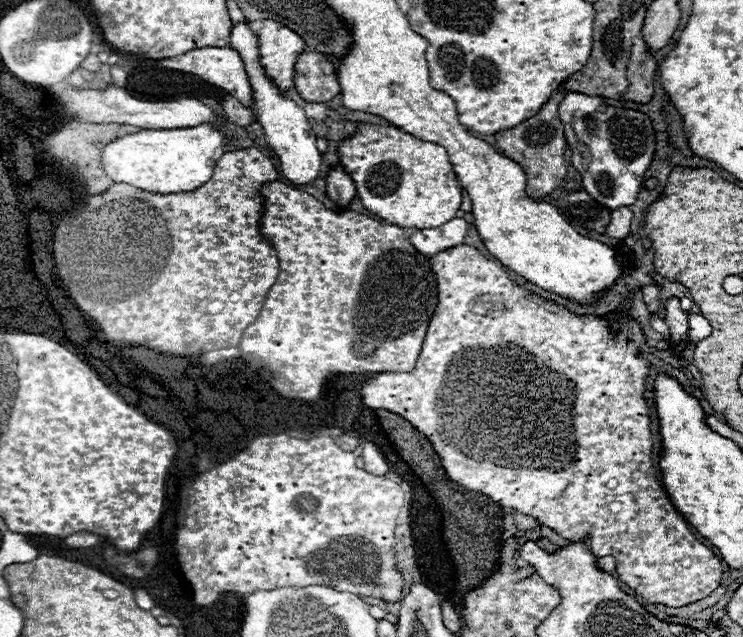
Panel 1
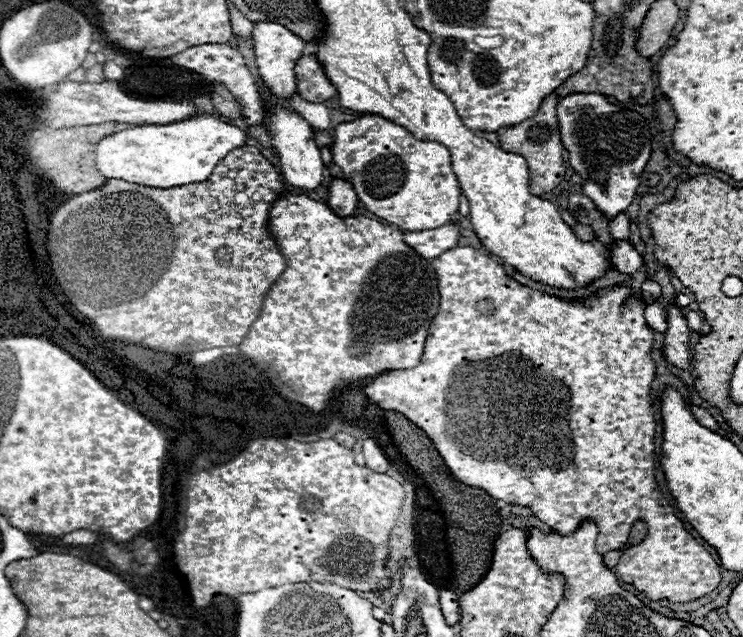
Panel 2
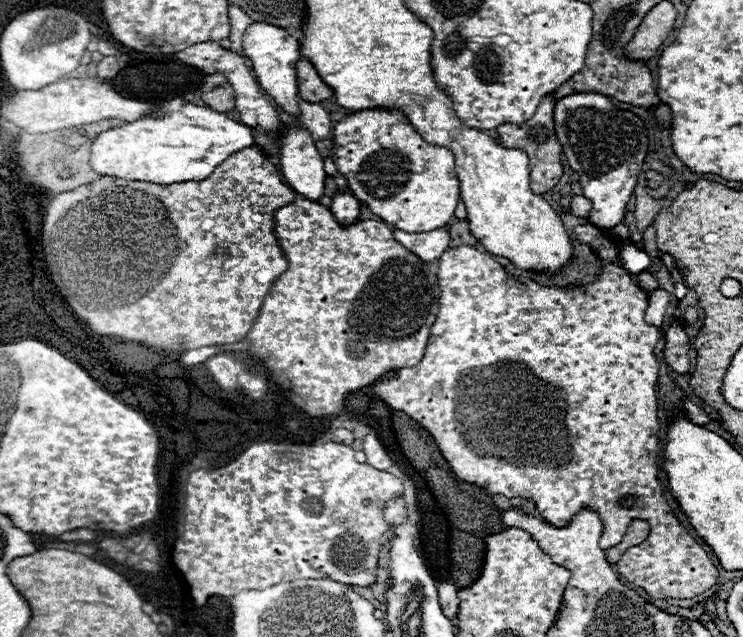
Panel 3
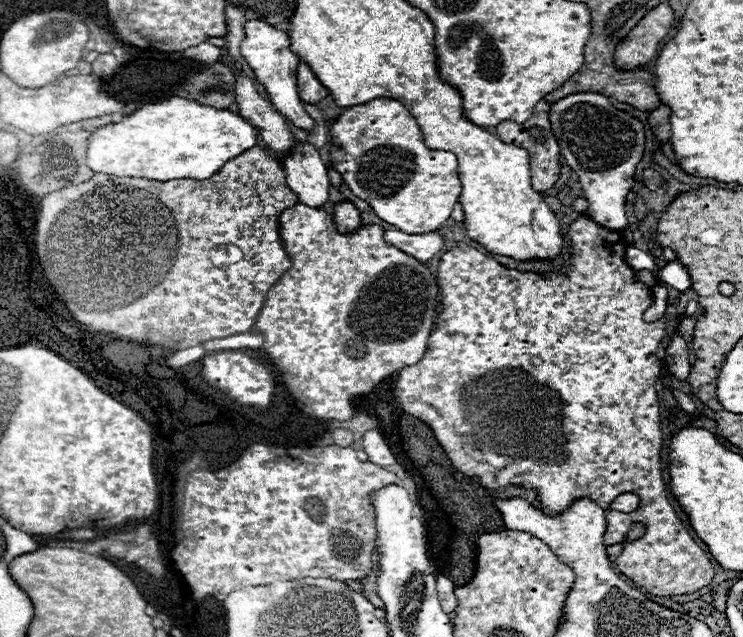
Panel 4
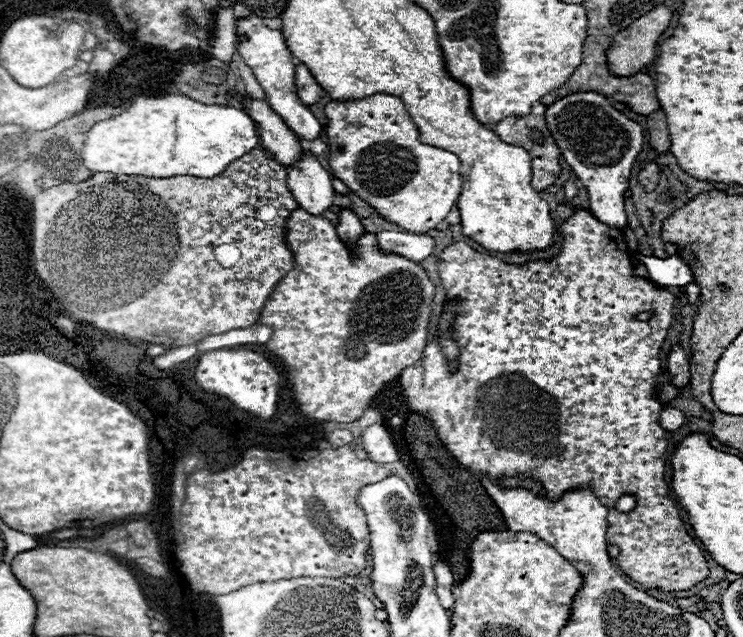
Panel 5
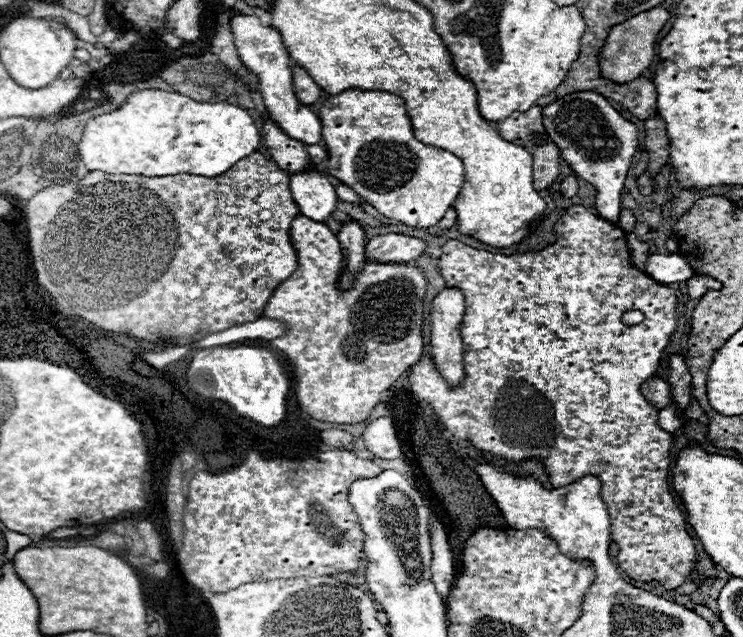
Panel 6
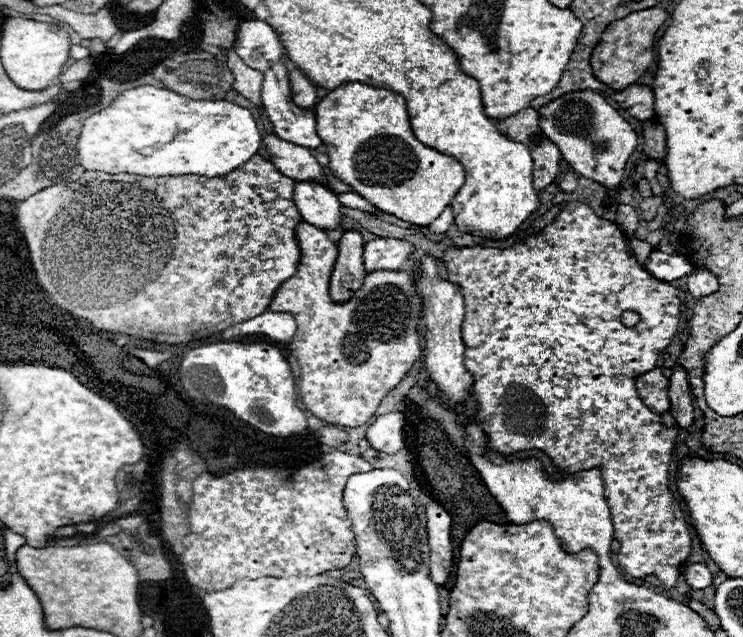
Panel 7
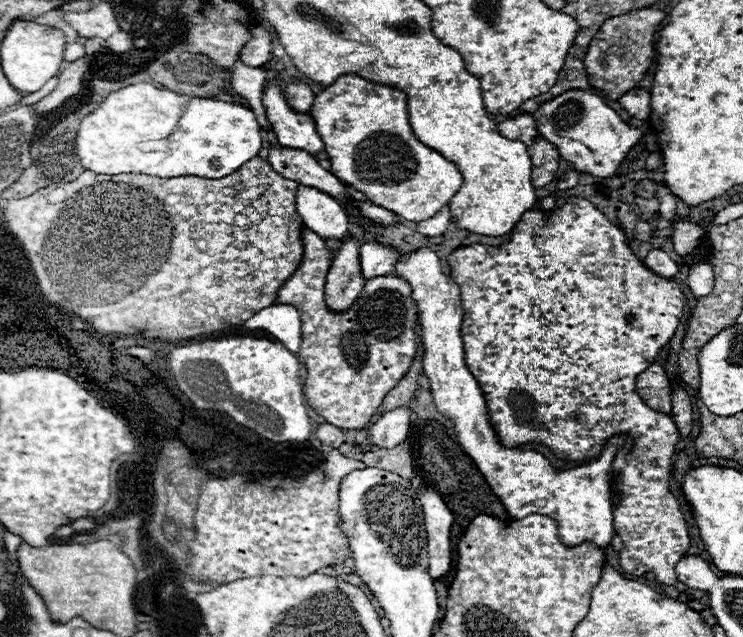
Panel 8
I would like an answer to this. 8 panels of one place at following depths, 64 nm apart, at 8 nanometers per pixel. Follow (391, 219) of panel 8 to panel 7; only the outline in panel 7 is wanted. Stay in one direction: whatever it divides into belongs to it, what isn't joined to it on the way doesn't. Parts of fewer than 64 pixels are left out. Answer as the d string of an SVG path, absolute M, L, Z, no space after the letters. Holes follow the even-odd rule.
M344 192L344 194L338 194L338 198L340 198L340 204L342 204L342 206L356 208L356 210L362 210L362 212L366 212L366 214L384 214L384 212L380 212L376 206L372 206L368 200L364 200L364 198L358 196L358 194Z

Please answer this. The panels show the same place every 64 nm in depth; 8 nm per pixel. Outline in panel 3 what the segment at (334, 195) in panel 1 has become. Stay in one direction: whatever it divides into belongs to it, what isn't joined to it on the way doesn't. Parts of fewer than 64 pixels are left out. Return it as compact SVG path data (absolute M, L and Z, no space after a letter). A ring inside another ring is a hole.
M338 192L332 198L330 210L340 226L348 226L348 224L354 224L360 220L358 218L360 216L360 202L350 192Z

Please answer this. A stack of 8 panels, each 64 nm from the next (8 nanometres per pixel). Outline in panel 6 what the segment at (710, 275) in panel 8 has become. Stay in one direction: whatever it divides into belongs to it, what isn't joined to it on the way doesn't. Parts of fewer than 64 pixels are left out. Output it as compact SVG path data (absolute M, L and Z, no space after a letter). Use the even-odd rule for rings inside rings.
M696 274L696 276L692 276L690 280L688 280L688 294L690 294L690 298L702 298L708 290L720 290L720 282L718 280L714 280L714 278L710 278L710 276L700 276L700 274Z

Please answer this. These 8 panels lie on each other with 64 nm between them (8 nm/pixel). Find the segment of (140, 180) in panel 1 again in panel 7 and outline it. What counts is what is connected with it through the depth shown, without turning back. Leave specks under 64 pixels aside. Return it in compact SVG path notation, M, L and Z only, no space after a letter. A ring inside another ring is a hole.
M150 84L124 90L112 100L110 106L86 118L76 144L80 164L86 170L96 170L106 174L128 172L128 174L142 174L154 178L182 176L182 174L220 178L236 170L244 162L248 162L248 158L252 158L260 146L262 146L262 136L250 110L226 100L192 100L168 88L156 88Z

